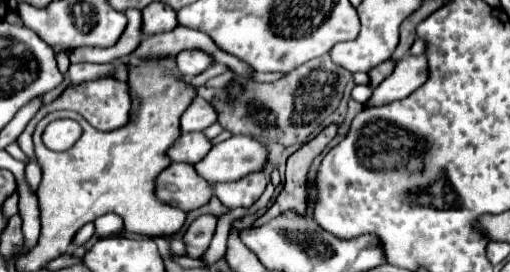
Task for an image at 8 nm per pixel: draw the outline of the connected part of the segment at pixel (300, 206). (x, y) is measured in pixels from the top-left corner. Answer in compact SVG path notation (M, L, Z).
M329 125L325 127L315 139L311 139L309 143L305 143L299 151L295 151L289 159L287 159L287 173L285 173L285 187L279 193L279 197L275 199L273 207L255 221L255 225L263 225L265 221L277 217L277 213L283 213L285 209L297 209L299 213L305 213L305 181L307 181L307 169L313 161L313 157L317 157L325 145L335 137L337 133L337 125Z

